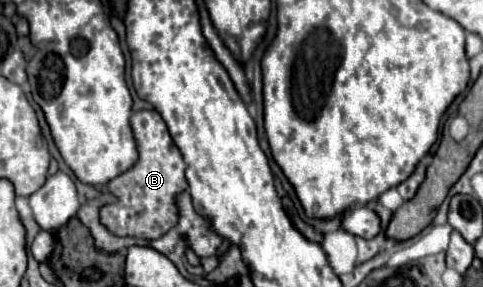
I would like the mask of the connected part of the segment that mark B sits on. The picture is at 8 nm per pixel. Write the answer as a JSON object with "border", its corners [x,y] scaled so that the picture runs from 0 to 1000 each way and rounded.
{"border":[[[288,383],[271,404],[271,446],[284,495],[288,557],[275,585],[234,620],[222,648],[242,690],[234,711],[217,711],[205,732],[209,780],[238,822],[275,822],[296,836],[321,836],[346,815],[371,774],[366,676],[387,655],[383,564],[362,509],[346,432],[321,383]]]}

